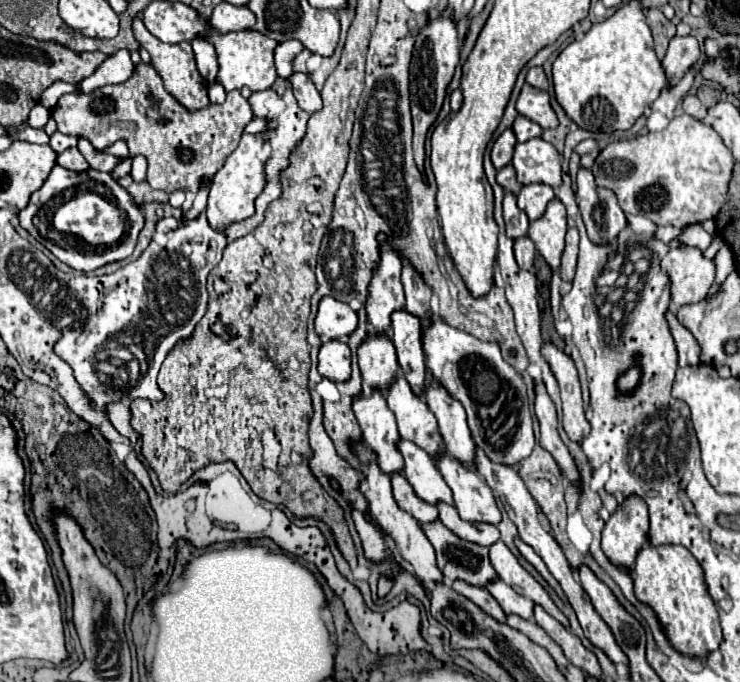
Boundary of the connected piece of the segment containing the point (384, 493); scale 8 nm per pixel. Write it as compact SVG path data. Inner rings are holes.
M356 443L354 445L360 461L366 465L368 473L364 473L364 481L360 485L360 491L364 493L364 497L368 499L370 503L370 517L380 525L380 529L386 533L386 537L392 541L392 549L412 565L414 569L414 575L424 583L424 585L434 585L434 583L442 583L442 571L438 569L436 565L436 555L434 555L434 547L432 543L426 539L422 527L418 525L418 521L408 515L406 511L402 511L394 497L392 497L392 485L390 485L390 479L388 475L384 475L380 469L378 469L378 463L376 463L376 455L364 445L364 443Z

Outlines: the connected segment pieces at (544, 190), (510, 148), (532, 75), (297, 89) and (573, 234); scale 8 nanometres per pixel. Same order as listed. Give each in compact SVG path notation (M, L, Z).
M532 183L532 185L522 187L522 191L518 193L518 207L528 213L530 221L536 221L544 215L546 205L554 199L556 195L552 187L546 187L542 183Z
M506 129L494 143L492 147L492 163L496 169L502 169L504 165L508 165L512 161L512 153L514 153L514 145L516 145L516 135L512 129Z
M532 67L526 75L526 83L536 89L548 89L548 79L546 79L542 67Z
M294 73L290 77L290 87L294 89L294 97L298 99L298 105L302 111L306 113L316 113L322 109L322 99L320 93L316 91L314 83L308 81L306 75L302 73Z
M572 227L566 233L566 249L562 255L562 267L560 267L560 277L564 281L572 281L574 279L574 271L576 271L576 257L578 257L578 229Z

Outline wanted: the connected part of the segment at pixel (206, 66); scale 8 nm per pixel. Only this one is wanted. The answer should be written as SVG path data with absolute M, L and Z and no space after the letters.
M192 39L192 49L194 49L194 55L196 55L196 65L198 65L198 71L200 75L204 77L204 81L210 85L214 79L216 79L216 71L218 71L218 61L216 61L216 51L214 51L214 45L208 43L206 39Z

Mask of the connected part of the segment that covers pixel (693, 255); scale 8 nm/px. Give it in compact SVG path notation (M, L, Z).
M680 247L670 249L670 253L662 259L662 269L668 273L672 283L674 305L682 307L706 297L714 281L716 265L696 247Z

